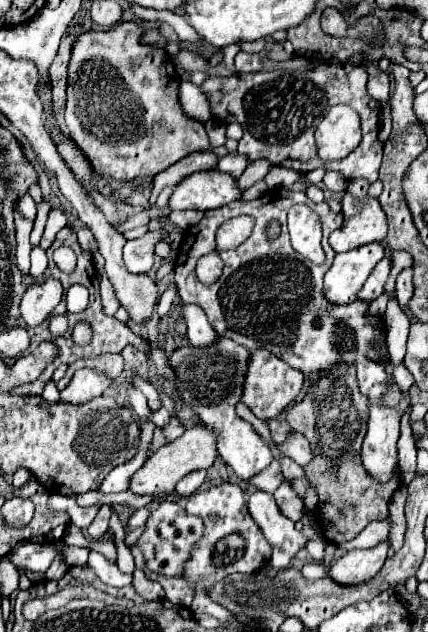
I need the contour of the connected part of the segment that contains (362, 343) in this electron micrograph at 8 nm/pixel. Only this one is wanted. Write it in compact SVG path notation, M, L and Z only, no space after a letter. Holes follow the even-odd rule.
M277 188L277 190L269 190L269 194L257 198L257 200L237 200L231 202L227 206L221 206L217 210L207 210L203 212L203 218L199 224L187 228L185 240L179 248L179 256L175 262L175 282L177 282L177 290L183 302L193 302L197 306L201 306L209 318L209 324L215 328L215 332L219 336L225 336L229 340L235 340L237 344L255 350L255 348L265 348L269 352L273 352L275 356L279 356L283 362L287 362L291 368L301 370L305 376L311 374L323 374L327 370L331 370L335 364L355 364L357 368L357 382L359 382L359 390L361 394L365 394L369 398L369 424L367 424L367 436L363 440L363 448L361 448L361 460L365 470L377 478L379 482L387 482L391 472L397 466L397 440L399 440L399 420L405 414L407 406L409 406L409 394L405 394L401 390L401 402L397 406L383 406L381 398L387 394L389 390L389 374L387 374L387 358L381 360L371 360L367 358L371 352L377 352L377 338L379 338L379 324L381 318L369 314L369 302L351 302L345 306L329 306L329 302L325 302L325 294L323 294L323 276L329 270L329 264L335 258L335 250L329 246L327 236L337 230L343 224L343 214L335 214L327 202L321 204L313 204L305 192L291 192L287 188ZM293 204L307 204L321 220L323 226L323 250L327 254L327 262L323 266L315 266L313 262L309 262L307 258L303 258L299 252L295 252L291 248L289 242L289 232L287 232L287 212ZM237 214L249 214L255 218L255 228L251 232L251 236L237 246L235 250L225 250L219 252L221 260L225 262L223 266L223 274L219 276L219 280L215 284L203 284L197 280L195 276L195 264L203 254L209 254L211 250L217 250L215 246L215 230L217 226L221 226L225 220L237 216ZM269 220L279 220L281 222L281 236L275 242L265 242L265 226Z

